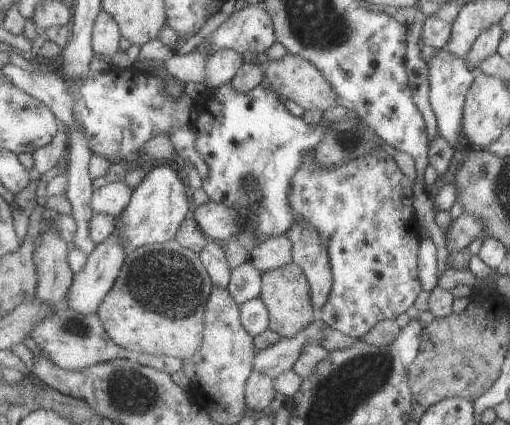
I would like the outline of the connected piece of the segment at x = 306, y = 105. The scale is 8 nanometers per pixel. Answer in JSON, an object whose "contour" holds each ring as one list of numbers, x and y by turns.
{"contour":[[286,53,280,59,270,60,265,66,266,83,269,83,284,98,300,105,304,111,319,109,322,112,330,107,336,107,336,94,332,91,332,86,324,79,316,66,313,66,303,57]]}

